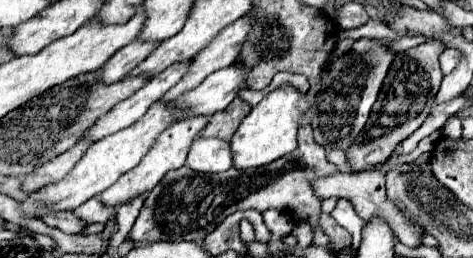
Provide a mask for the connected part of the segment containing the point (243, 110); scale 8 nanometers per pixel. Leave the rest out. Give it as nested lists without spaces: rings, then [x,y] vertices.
[[[240,98],[234,100],[234,104],[230,104],[224,112],[218,112],[218,114],[210,116],[208,128],[202,132],[202,136],[216,136],[216,138],[230,140],[234,136],[234,132],[238,130],[242,118],[248,116],[250,110],[252,108],[246,102],[242,102]]]

